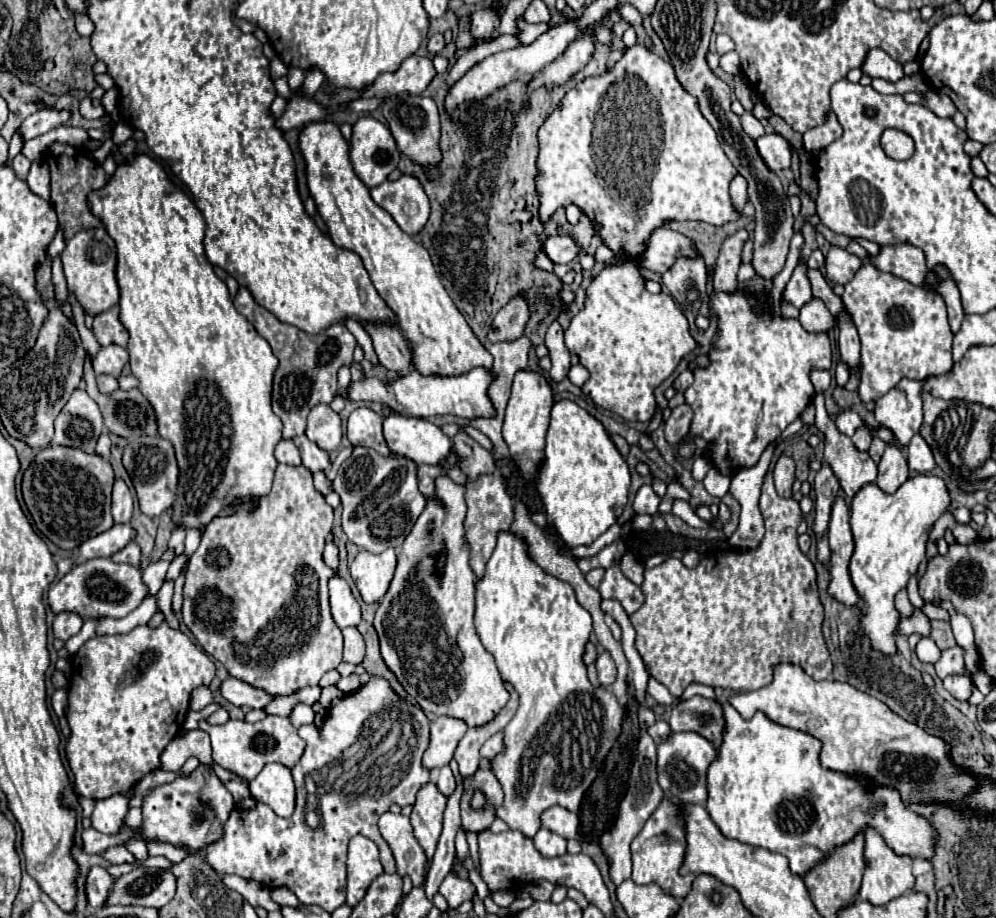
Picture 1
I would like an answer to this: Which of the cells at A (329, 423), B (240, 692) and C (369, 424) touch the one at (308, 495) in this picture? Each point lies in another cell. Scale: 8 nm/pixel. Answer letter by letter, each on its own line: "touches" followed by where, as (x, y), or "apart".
A: apart
B: touches (252, 685)
C: apart

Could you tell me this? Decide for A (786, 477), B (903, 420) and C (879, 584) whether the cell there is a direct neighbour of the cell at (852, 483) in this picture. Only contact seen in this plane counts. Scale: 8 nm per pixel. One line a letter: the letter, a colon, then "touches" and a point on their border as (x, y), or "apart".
A: apart
B: apart
C: touches (862, 486)

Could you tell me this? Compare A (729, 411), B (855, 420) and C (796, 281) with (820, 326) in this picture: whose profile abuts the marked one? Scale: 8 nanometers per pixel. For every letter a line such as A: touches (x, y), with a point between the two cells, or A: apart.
A: touches (809, 331)
B: apart
C: touches (807, 303)

